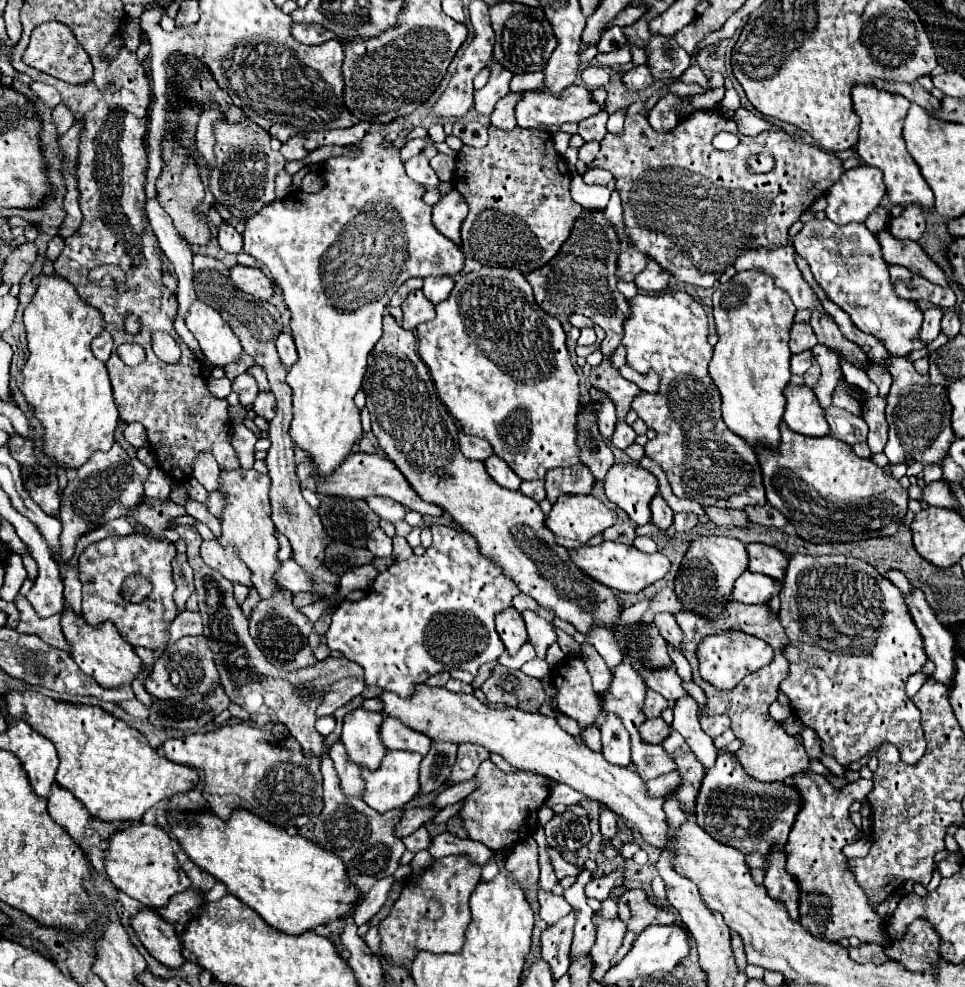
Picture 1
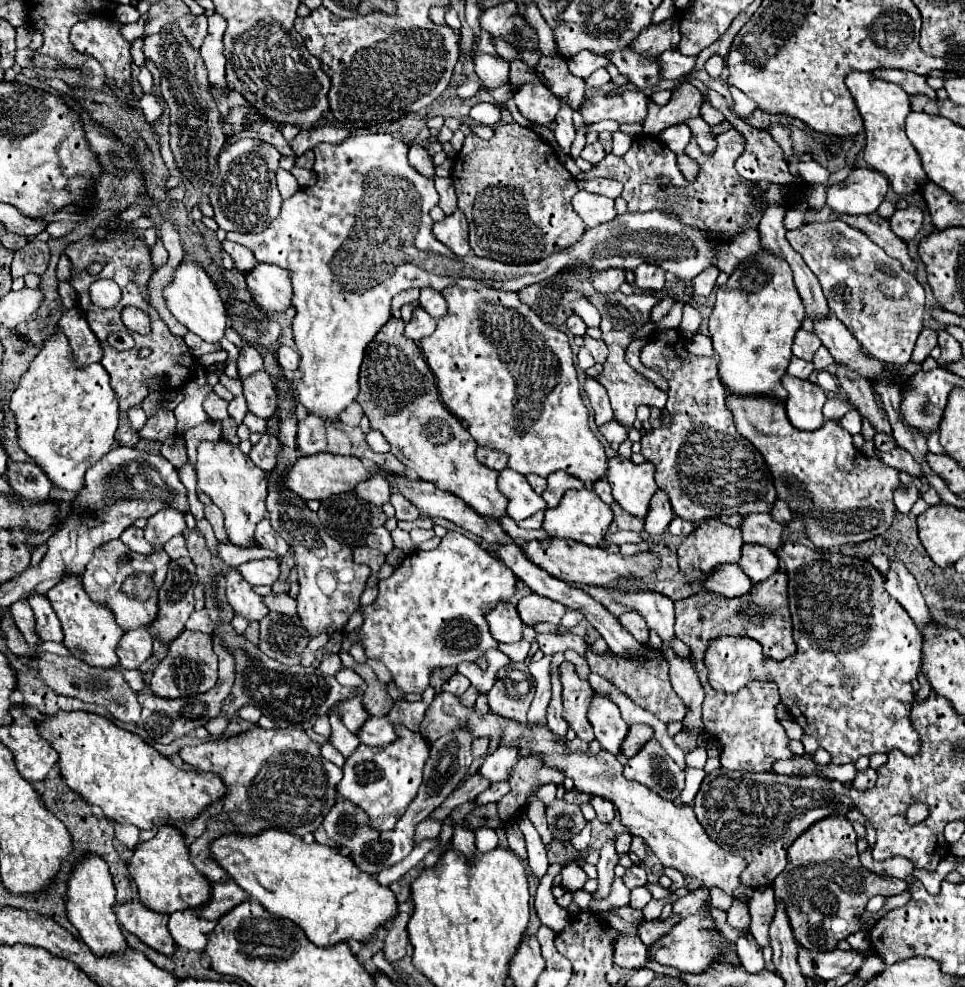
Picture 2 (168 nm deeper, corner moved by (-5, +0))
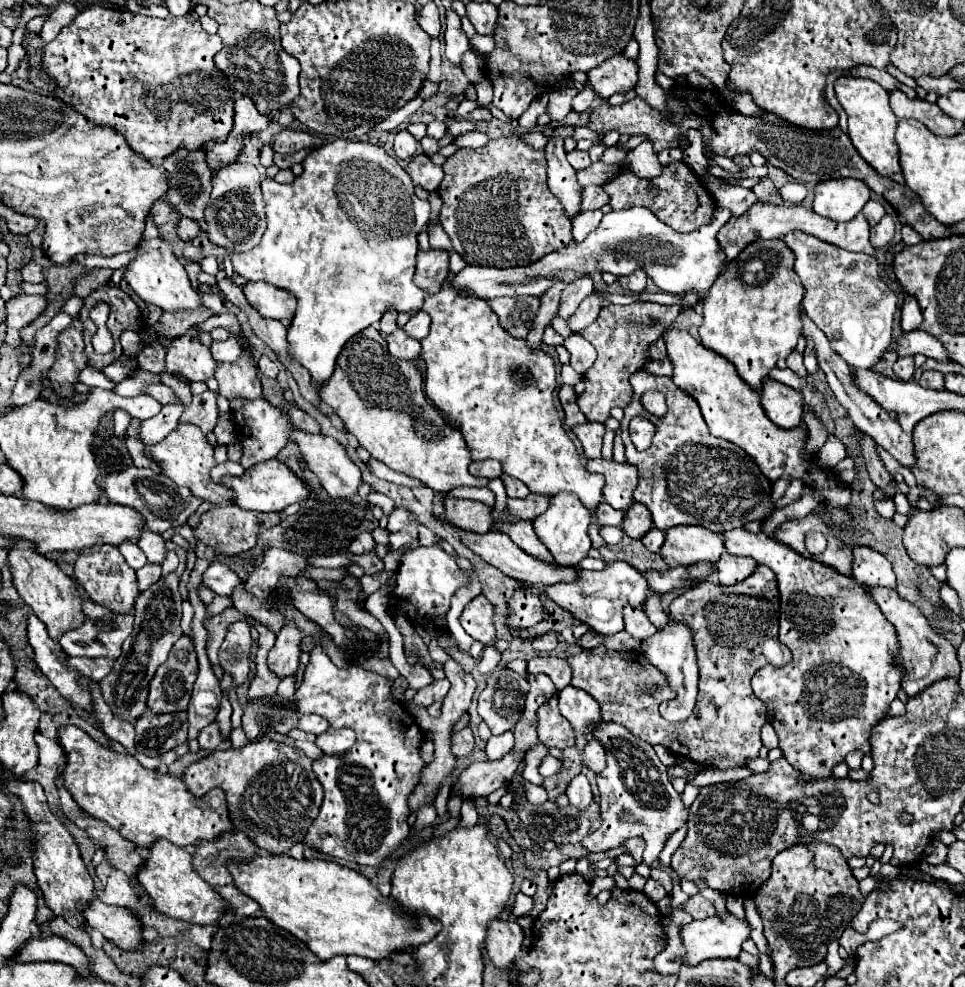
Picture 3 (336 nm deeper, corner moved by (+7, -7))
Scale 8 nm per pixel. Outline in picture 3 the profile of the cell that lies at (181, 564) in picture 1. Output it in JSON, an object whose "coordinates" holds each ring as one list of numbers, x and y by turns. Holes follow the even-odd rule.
{"coordinates":[[176,572,160,576,156,584,148,590,140,592,134,606,134,630,122,646,122,656,114,662,112,672,98,682,102,688,102,696,116,712,128,722,134,722,146,710,146,696,148,696,148,682,152,680,156,668,168,658,174,642,182,636,180,632,180,616,182,616,182,598,178,590,180,578]]}

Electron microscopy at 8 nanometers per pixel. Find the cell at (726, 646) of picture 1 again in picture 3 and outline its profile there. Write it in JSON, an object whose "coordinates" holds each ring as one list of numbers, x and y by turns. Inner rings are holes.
{"coordinates":[[742,528,724,532,726,550,734,556,750,556,758,564,766,564,778,580,780,592,780,642,790,646,792,662,774,668,764,666,756,672,756,684,752,684,754,694,768,706,768,722,778,732,780,748,784,758,796,766,806,778,828,778,832,768,844,762,846,754,862,750,872,752,870,732,872,728,888,716,890,702,898,696,904,668,894,662,894,654,900,652,900,642,896,630,884,614,880,614,878,604,864,588,860,588,852,576,836,572,832,566,804,558,786,544,764,536,762,532,752,534]]}

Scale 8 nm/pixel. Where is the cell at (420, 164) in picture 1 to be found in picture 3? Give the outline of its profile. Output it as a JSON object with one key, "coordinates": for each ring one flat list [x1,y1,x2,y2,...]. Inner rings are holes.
{"coordinates":[[400,130,400,132,396,134,396,140,394,140,396,158,402,158,402,160,412,158,414,152,416,152,416,146,418,146,418,142,414,140,414,136,412,136,408,130]]}

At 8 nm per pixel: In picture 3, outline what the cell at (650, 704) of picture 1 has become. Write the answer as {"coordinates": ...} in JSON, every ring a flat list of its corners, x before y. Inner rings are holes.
{"coordinates":[[758,566,756,572,746,578,740,584,734,586,722,586,722,584,700,584,700,588,690,588,688,592,680,594,670,604,670,616,676,616,678,622,688,624,694,636,696,656,698,656,698,668,700,668,700,684,698,684,698,698,694,712,690,718,682,724,668,722,660,716,658,706,664,700,672,698,672,690,664,684,664,676,652,668,652,664,646,660,642,652,614,652,606,650,604,646,596,646,592,650,580,650,574,656,568,656,568,664,572,668,572,686,586,690,592,698,598,700,602,710,602,720,616,722,626,726,634,736,640,736,648,744,662,744,666,746,674,756,686,756,696,764,702,764,706,768,718,768,718,770,730,770,730,768,746,768,750,760,758,758,758,752,762,748,760,740,760,728,766,724,766,706,762,700,756,698,752,692,750,680,754,672,766,666,784,666,790,662,790,650,780,644,778,640,778,612,780,598,776,592,776,576,772,576,770,568],[716,632,716,638,714,634],[746,638,754,640,752,646,746,646],[744,640,744,642,742,642],[642,686,650,686,652,692,644,692]]}

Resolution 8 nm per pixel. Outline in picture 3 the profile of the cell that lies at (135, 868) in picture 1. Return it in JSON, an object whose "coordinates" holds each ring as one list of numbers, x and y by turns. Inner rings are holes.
{"coordinates":[[158,838,152,844,150,856,138,868,136,880,158,914,204,926,204,924,216,924,226,910,226,902,216,894,216,890,210,884,206,884,200,876,196,876,196,872,192,870,190,852,164,838]]}

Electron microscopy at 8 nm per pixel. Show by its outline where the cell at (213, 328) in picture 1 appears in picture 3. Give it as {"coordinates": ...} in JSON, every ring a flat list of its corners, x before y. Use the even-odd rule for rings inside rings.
{"coordinates":[[158,238,148,240,148,242,142,240,138,244,138,248,140,248,140,252,138,252,136,260,130,262,128,272,124,274,124,278,144,302,158,306,162,312,196,310,196,308,204,306,202,300,200,300,200,292,192,288,184,266,180,264,180,260,176,260,174,250,168,242,162,242]]}

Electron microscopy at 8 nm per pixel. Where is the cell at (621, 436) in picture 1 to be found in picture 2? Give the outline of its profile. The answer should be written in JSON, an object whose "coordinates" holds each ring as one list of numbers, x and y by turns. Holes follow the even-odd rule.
{"coordinates":[[616,419,608,421,608,425,602,425,598,431,604,435,604,439,610,443,610,447,612,447,614,451,618,451,620,443,628,437,628,431,626,431,624,425,620,425]]}

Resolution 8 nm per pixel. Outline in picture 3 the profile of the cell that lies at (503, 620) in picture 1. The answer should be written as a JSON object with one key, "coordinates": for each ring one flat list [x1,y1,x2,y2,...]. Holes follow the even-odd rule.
{"coordinates":[[476,596,462,612,460,624,462,628,484,646,496,642,496,628,494,628,494,606,488,602,486,596]]}

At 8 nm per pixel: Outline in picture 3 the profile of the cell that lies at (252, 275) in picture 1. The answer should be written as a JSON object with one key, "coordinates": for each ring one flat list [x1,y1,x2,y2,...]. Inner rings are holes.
{"coordinates":[[246,282,242,286,250,306,254,306,264,318,272,320,292,320,296,310,296,300,288,296,282,288,276,288,268,282]]}

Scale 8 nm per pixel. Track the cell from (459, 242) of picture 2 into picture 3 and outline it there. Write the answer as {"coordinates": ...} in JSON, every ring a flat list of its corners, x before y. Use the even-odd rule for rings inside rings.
{"coordinates":[[430,248,418,252,418,266,416,266,416,284,420,288,428,288,430,294,440,290,440,284,450,272,450,252,444,248]]}

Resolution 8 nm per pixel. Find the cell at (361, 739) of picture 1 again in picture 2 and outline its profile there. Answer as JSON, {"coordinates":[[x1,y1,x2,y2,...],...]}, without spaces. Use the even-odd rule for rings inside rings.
{"coordinates":[[360,695,342,701,342,703,338,705,336,713,338,713,340,721,346,725,346,729,350,729,352,733,356,733,356,731,364,725,364,721,370,717,370,715,366,713,366,709,362,707,362,697,360,697]]}

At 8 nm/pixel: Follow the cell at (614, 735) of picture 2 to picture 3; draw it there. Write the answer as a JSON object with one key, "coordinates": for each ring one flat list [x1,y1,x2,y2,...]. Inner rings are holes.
{"coordinates":[[566,686,558,696,562,716,572,724,574,732,590,738,598,724,602,724,598,702,584,690]]}

